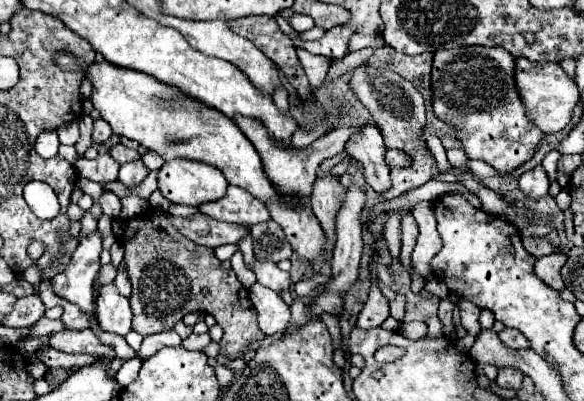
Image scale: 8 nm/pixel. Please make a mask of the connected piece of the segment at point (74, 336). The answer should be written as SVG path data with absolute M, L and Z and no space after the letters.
M91 328L55 332L51 335L49 345L65 353L95 353L95 355L111 355L111 349L105 347Z

